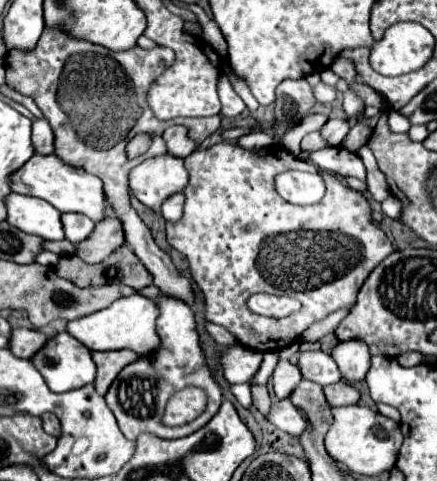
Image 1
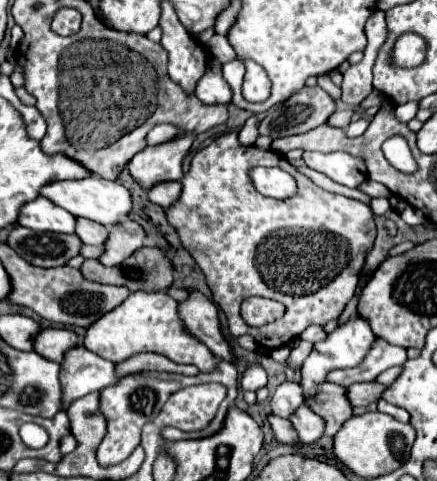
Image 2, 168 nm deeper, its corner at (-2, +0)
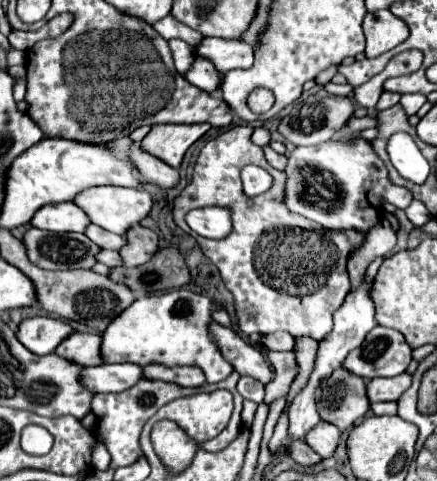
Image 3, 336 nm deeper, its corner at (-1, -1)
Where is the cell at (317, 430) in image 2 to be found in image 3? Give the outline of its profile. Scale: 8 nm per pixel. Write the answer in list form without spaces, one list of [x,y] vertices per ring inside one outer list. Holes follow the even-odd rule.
[[[319,422],[315,424],[309,432],[307,432],[307,438],[305,442],[323,458],[329,458],[333,456],[335,448],[337,448],[337,440],[339,440],[339,430],[335,426],[331,426],[329,422]]]

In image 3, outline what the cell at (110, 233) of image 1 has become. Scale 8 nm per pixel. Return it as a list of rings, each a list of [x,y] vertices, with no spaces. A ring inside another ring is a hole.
[[[133,226],[131,230],[127,230],[125,234],[127,244],[119,250],[123,266],[141,266],[143,262],[151,260],[151,256],[155,254],[155,250],[159,248],[159,238],[153,230],[143,228],[143,226]]]

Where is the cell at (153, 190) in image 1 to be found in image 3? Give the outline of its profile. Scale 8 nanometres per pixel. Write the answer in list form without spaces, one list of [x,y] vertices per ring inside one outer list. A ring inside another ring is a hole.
[[[159,124],[141,140],[141,150],[163,160],[171,168],[179,168],[187,148],[209,128],[209,124]]]

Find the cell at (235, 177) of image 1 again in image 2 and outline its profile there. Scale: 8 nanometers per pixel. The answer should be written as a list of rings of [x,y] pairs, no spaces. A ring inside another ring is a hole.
[[[236,131],[214,139],[208,147],[200,149],[192,157],[190,171],[182,177],[182,193],[176,205],[168,207],[166,217],[176,227],[182,245],[190,251],[206,275],[214,301],[228,317],[230,333],[234,337],[252,335],[264,351],[274,351],[282,345],[288,345],[288,341],[298,337],[308,325],[324,325],[330,319],[336,319],[352,299],[366,253],[372,249],[376,239],[376,223],[368,205],[320,189],[308,177],[298,173],[284,155],[240,145]],[[254,165],[280,167],[292,173],[298,185],[296,193],[288,199],[272,199],[260,195],[256,189],[252,189],[252,181],[248,177],[248,171]],[[252,295],[280,301],[286,307],[284,317],[264,327],[248,327],[238,311],[240,303]]]

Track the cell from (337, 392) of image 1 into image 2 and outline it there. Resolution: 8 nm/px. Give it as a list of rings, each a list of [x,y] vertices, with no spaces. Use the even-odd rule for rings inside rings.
[[[356,383],[356,385],[350,385],[348,387],[348,399],[354,407],[368,407],[370,403],[378,401],[384,393],[386,385],[380,385],[380,383]]]

